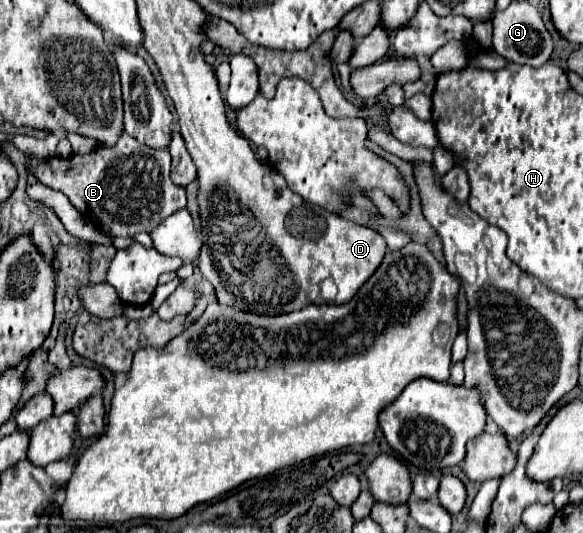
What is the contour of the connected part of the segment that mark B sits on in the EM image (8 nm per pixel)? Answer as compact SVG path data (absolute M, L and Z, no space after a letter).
M121 134L119 140L115 142L115 146L99 146L95 150L91 150L89 154L73 154L69 158L49 158L49 160L39 160L35 154L27 154L27 162L25 162L25 170L27 174L33 174L39 182L43 182L45 186L63 192L69 202L89 220L93 222L103 222L105 226L111 226L111 230L115 230L115 234L127 238L129 234L137 234L137 232L151 232L155 226L159 226L159 222L163 222L163 218L167 218L169 214L173 214L175 210L185 208L187 200L185 200L185 188L179 188L171 182L169 178L169 166L171 162L161 160L161 152L169 152L169 150L151 150L149 146L143 146L139 142L135 142L135 138L131 138L129 134Z

